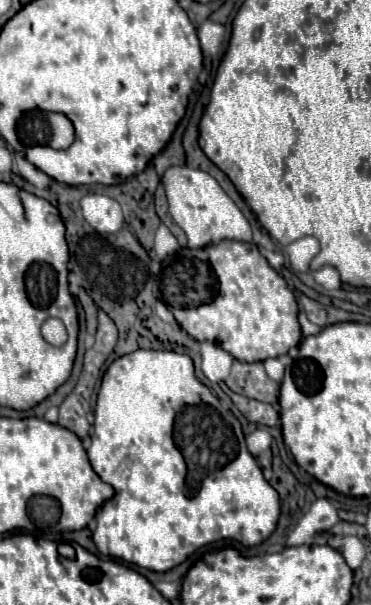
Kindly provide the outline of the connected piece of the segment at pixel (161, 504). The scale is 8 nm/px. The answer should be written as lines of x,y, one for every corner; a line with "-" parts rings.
138,349
134,353
128,353
124,357
118,357
110,363
110,367
106,369
104,377
102,377
102,385
98,391
98,401
96,401
96,409
94,409
94,431
92,431
92,445
88,449
88,457
92,461
94,471
98,473
98,477
106,483
110,483
114,487
114,497
110,501
106,501
98,513
96,513
96,531
94,531
94,543
98,547
98,551
104,557
112,557
112,559
122,559
126,563
150,569
150,571
170,571
176,565
184,563
192,553
196,553
198,549
214,543
214,541
238,541
244,547
256,547
262,541
266,541
272,531
276,529
278,517
280,517
280,497
276,493
276,489
264,479
260,465
256,463
256,459
250,455
250,451
246,449
244,443
244,435
240,429
238,419
226,411
218,397
210,391
210,387
206,387
194,373
194,363
190,359
190,355
186,353
174,353
174,351
156,351
156,349

